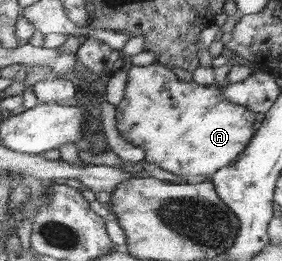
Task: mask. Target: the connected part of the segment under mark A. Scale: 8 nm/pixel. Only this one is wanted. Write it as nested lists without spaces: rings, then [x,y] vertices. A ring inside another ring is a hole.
[[[153,62],[152,64],[146,66],[130,67],[127,70],[127,75],[128,84],[126,85],[124,100],[122,100],[122,102],[116,107],[117,130],[124,138],[124,140],[144,150],[146,153],[146,158],[144,161],[156,164],[160,168],[167,170],[176,176],[180,176],[180,178],[185,180],[184,182],[198,182],[198,180],[200,180],[199,176],[210,176],[212,178],[212,176],[217,174],[221,168],[229,166],[229,164],[232,164],[235,160],[238,160],[242,152],[244,152],[246,147],[249,146],[250,141],[254,139],[254,136],[257,132],[254,130],[254,122],[256,122],[254,116],[256,116],[256,114],[245,106],[230,102],[223,95],[222,87],[218,87],[216,84],[206,86],[204,84],[195,82],[194,80],[189,82],[180,81],[178,80],[178,76],[176,76],[176,74],[174,74],[170,68],[158,62]]]

